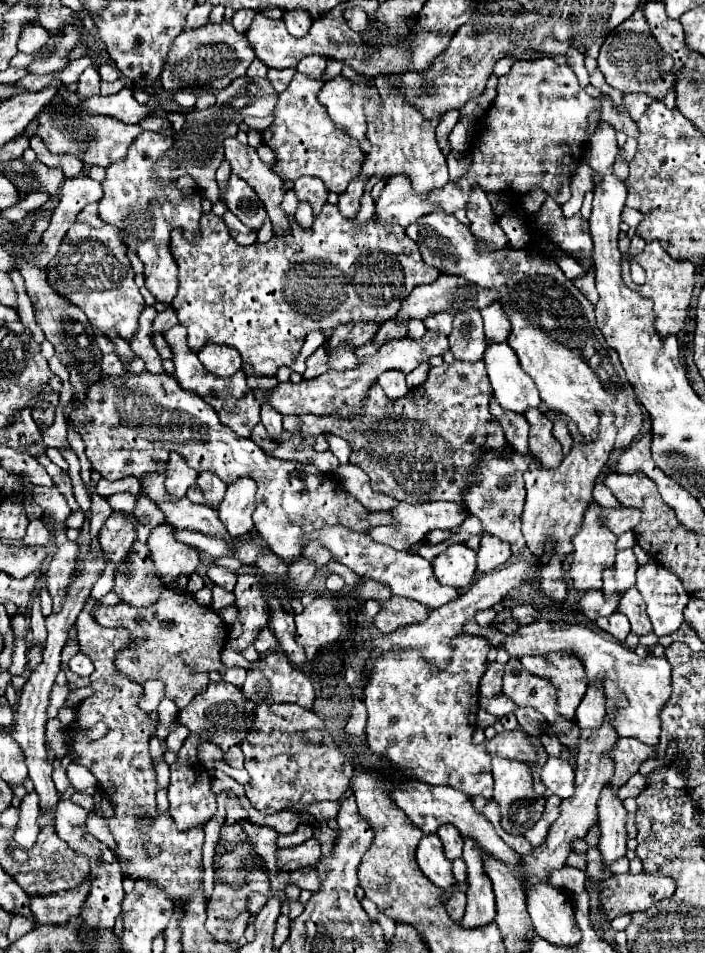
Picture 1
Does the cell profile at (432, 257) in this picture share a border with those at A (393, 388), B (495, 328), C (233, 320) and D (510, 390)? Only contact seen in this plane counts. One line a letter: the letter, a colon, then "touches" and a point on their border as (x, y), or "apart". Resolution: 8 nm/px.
A: apart
B: touches (506, 318)
C: touches (418, 248)
D: touches (524, 370)

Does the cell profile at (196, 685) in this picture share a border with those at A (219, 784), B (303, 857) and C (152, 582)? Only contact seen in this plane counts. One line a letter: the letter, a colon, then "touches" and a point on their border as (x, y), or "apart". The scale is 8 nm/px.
A: apart
B: apart
C: touches (145, 606)

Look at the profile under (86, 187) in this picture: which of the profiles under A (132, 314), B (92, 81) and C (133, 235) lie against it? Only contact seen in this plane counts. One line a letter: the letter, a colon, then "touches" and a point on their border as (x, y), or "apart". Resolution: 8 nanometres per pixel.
A: touches (59, 245)
B: apart
C: touches (102, 190)

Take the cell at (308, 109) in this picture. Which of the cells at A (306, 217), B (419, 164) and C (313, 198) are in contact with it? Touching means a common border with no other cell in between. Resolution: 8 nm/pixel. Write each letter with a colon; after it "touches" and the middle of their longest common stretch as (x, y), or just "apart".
A: apart
B: touches (362, 164)
C: touches (315, 177)

